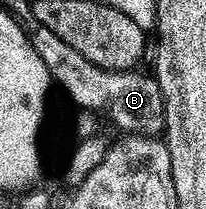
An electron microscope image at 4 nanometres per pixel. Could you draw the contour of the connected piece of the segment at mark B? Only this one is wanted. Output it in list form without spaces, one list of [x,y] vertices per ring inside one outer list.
[[[34,24],[31,40],[39,59],[43,59],[43,67],[47,67],[50,78],[61,84],[61,89],[76,104],[76,108],[96,110],[97,97],[109,97],[109,117],[125,129],[129,135],[157,135],[165,127],[165,108],[163,95],[159,91],[157,78],[148,72],[137,73],[133,69],[104,69],[79,55],[75,47],[67,47],[55,31],[47,31],[47,27]]]

